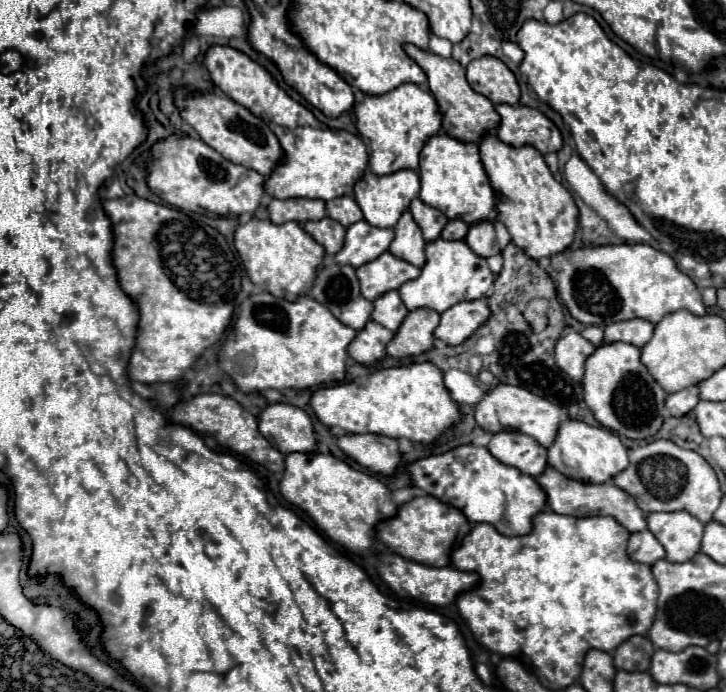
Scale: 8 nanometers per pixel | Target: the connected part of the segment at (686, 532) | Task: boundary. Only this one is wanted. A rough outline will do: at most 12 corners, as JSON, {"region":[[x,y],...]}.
{"region":[[650,512],[668,562],[688,562],[704,524],[688,512]]}

